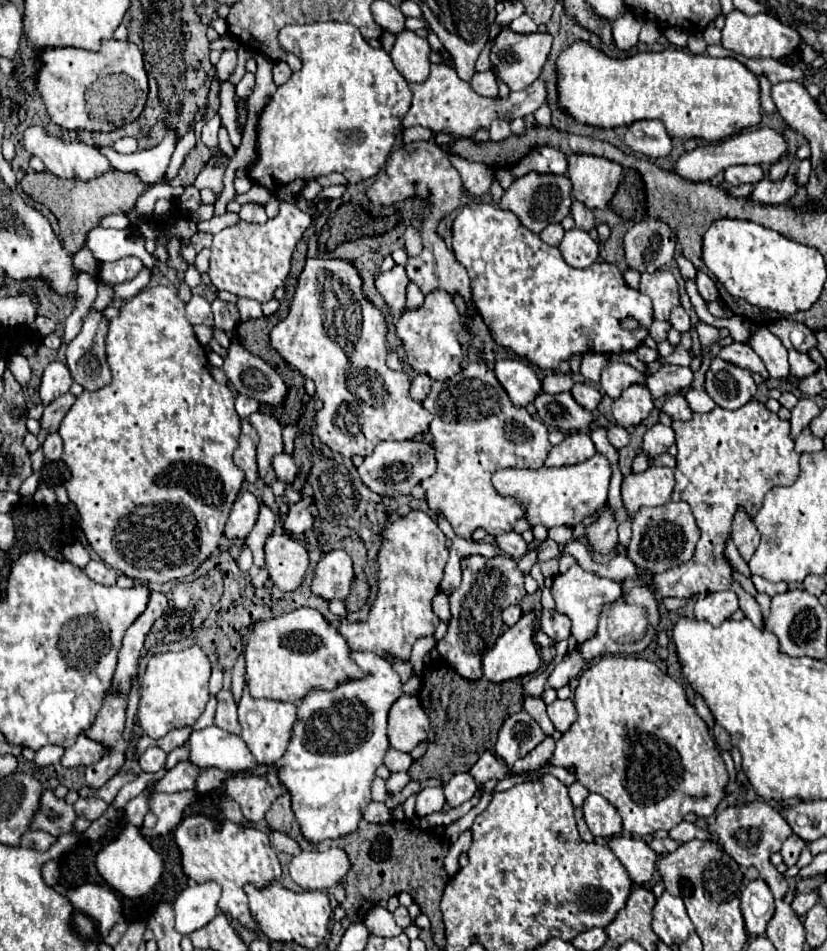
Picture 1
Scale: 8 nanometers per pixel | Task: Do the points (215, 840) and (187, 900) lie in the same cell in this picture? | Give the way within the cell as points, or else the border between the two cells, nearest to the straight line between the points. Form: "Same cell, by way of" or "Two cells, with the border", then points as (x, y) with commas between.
Two cells, with the border (192, 883), (205, 883), (209, 880), (218, 883), (218, 885), (220, 885), (221, 887), (221, 899), (218, 903), (220, 911)

